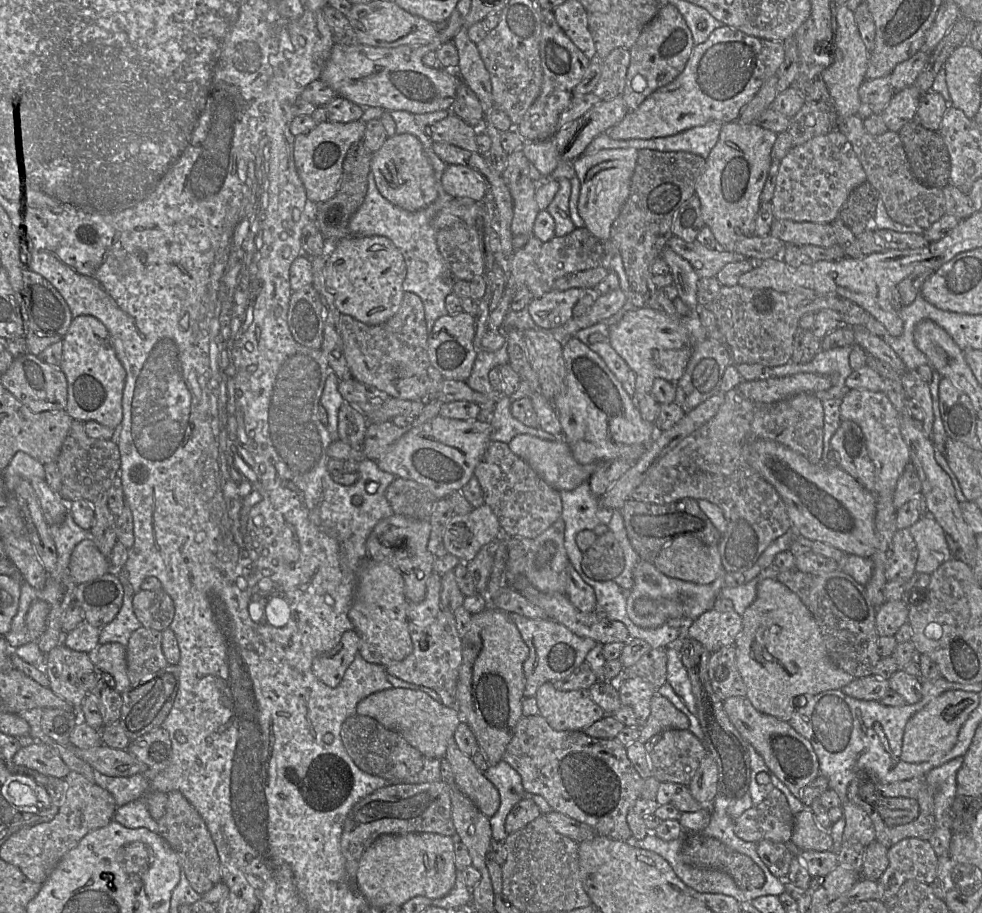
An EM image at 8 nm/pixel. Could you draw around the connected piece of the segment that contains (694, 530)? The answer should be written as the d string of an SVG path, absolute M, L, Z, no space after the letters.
M630 498L620 511L633 549L642 560L650 563L653 563L659 552L679 535L693 535L703 543L713 546L718 545L722 536L694 498L684 498L669 504L653 504Z

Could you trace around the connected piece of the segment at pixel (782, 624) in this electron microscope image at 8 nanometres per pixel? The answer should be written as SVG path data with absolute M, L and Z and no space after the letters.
M765 578L757 585L756 598L742 617L742 630L735 640L736 664L746 686L746 697L758 711L789 721L796 708L795 698L842 689L854 677L830 658L812 613L799 596L777 579Z

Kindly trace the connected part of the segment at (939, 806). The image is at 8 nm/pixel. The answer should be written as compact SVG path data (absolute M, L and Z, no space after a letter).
M964 756L954 758L945 764L933 768L926 774L926 780L928 785L933 790L934 795L934 822L936 819L941 819L946 815L946 810L951 809L954 799L956 797L957 790L957 772L962 766L964 761Z

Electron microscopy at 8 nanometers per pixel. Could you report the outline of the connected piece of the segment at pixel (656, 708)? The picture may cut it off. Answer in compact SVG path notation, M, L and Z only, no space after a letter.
M655 693L650 701L650 715L640 727L639 741L645 743L654 735L668 729L686 730L688 717L678 710L666 697Z

